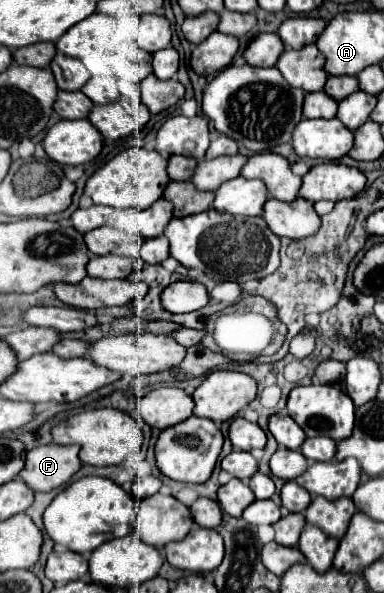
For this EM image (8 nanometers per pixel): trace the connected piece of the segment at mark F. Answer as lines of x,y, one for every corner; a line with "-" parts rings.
47,444
27,452
25,468
19,472
21,480
35,492
49,492
63,486
81,468
79,446

